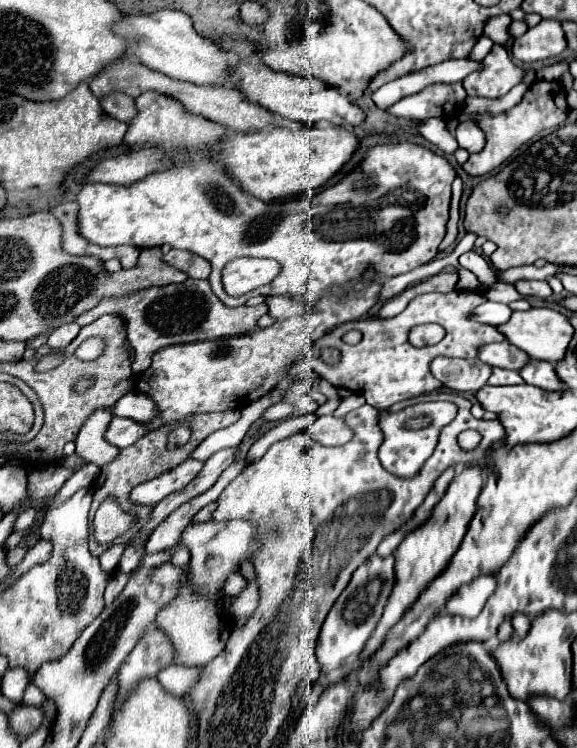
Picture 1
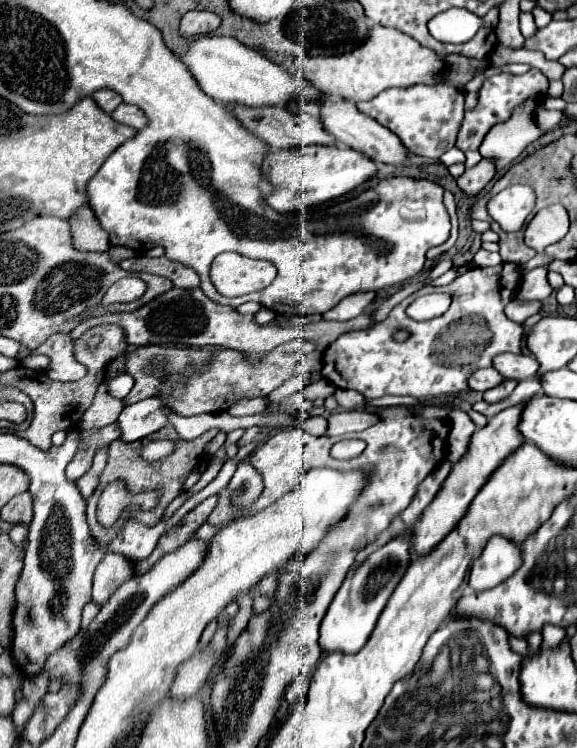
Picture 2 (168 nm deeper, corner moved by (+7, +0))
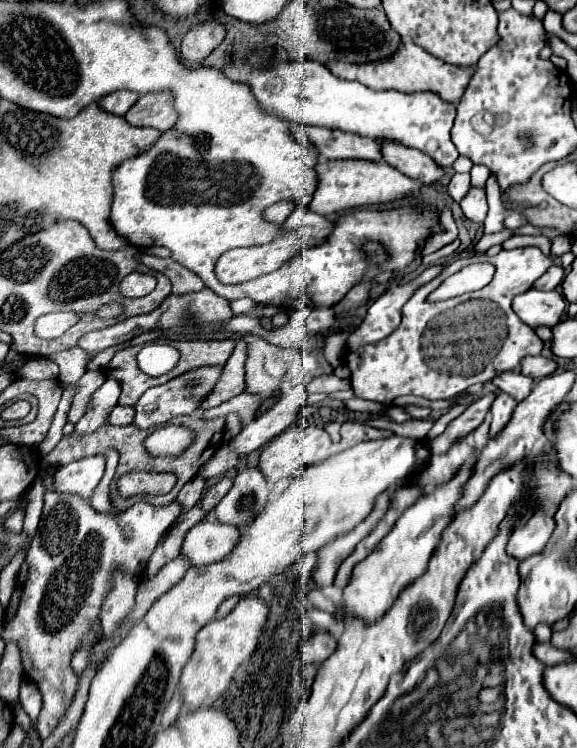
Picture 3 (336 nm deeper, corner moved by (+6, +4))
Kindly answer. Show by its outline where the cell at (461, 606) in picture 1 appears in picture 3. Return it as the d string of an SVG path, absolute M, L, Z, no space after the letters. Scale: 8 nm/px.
M547 514L531 516L523 526L517 526L509 534L507 554L517 560L525 560L533 554L539 554L545 548L545 542L549 540L553 526L555 526L553 516Z

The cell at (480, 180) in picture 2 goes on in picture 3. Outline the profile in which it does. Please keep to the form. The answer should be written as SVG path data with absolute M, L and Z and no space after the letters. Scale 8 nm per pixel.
M471 186L465 198L461 200L461 210L463 214L473 220L473 222L483 222L487 216L487 196L485 188L481 186Z

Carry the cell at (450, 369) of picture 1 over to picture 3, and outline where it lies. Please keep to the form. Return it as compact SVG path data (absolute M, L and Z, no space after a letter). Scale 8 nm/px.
M505 370L501 374L497 374L491 380L501 392L507 392L509 396L513 396L515 400L523 400L525 396L529 396L533 380L523 376L519 370Z

